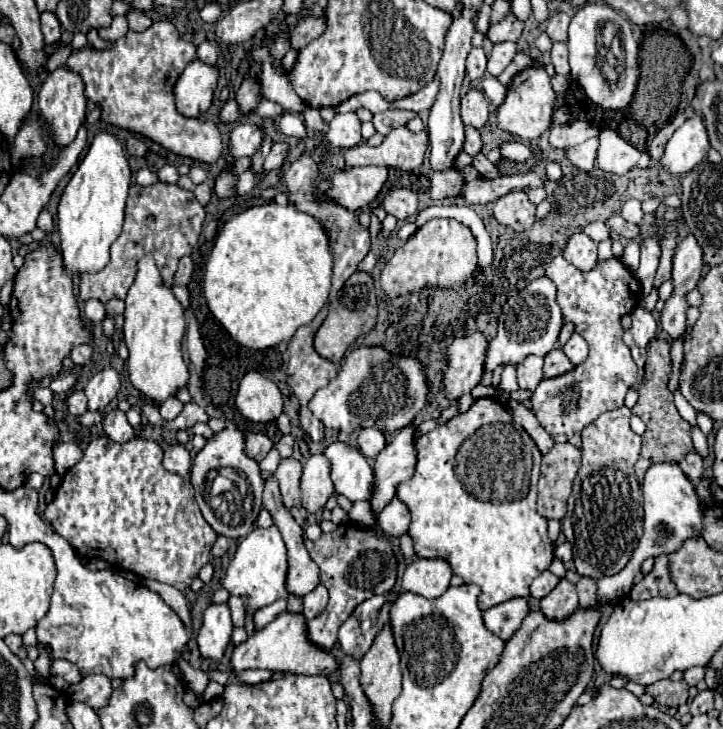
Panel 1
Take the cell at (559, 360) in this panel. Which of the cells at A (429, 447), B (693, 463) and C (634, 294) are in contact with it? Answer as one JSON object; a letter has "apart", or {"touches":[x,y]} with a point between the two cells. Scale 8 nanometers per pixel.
{"A":"apart","B":"apart","C":{"touches":[560,375]}}

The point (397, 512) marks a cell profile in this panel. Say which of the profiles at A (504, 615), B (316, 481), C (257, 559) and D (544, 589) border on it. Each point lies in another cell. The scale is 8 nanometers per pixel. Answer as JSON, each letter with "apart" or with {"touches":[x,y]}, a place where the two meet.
{"A":"apart","B":"apart","C":"apart","D":"apart"}

